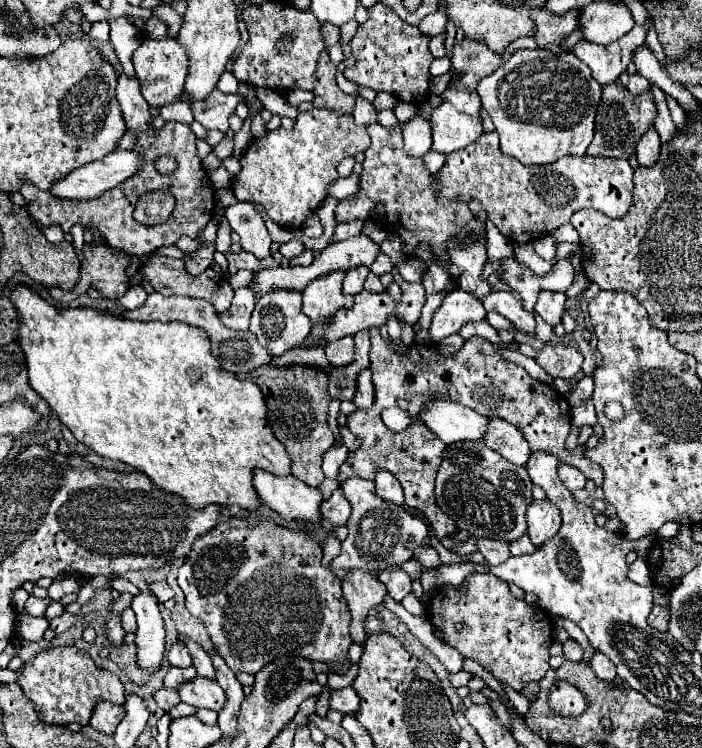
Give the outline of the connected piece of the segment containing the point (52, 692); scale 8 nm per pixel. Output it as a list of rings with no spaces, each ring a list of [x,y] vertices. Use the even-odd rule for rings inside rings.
[[[53,647],[47,651],[41,651],[29,665],[23,665],[19,669],[17,683],[21,685],[23,693],[35,703],[35,709],[45,723],[57,723],[57,725],[69,725],[79,723],[87,725],[93,713],[93,705],[97,701],[109,701],[115,705],[125,703],[123,685],[117,675],[97,669],[89,653],[83,649],[71,647]]]

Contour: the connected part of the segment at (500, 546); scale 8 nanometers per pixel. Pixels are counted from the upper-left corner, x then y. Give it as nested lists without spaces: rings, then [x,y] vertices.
[[[477,539],[479,551],[485,555],[485,561],[489,565],[499,565],[509,557],[509,545],[503,541],[493,541],[493,539]]]

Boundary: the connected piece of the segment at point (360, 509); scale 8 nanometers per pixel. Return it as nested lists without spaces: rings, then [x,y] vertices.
[[[349,479],[341,485],[345,497],[349,499],[353,511],[347,521],[349,535],[341,543],[341,555],[331,561],[331,569],[365,569],[365,571],[383,571],[387,567],[403,565],[407,559],[411,559],[413,551],[425,541],[429,527],[407,513],[403,507],[397,507],[395,503],[383,501],[375,493],[375,483],[367,479]]]

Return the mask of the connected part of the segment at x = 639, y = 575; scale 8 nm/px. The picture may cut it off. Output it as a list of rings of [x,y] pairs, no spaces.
[[[637,559],[635,563],[629,565],[629,579],[639,583],[639,585],[645,585],[645,587],[653,587],[655,581],[651,577],[651,571],[649,571],[649,565],[645,559]]]

